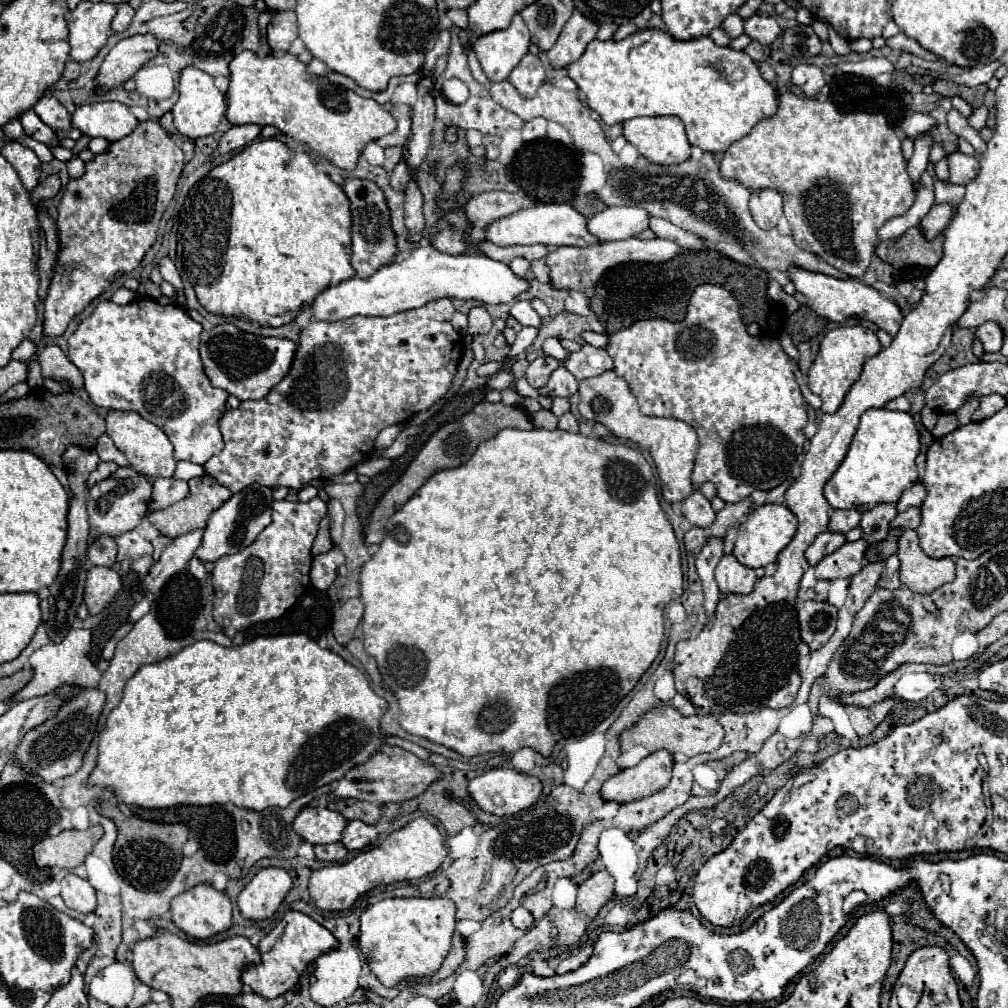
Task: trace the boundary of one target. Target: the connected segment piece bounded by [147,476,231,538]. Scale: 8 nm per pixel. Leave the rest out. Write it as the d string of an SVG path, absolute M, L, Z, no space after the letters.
M211 476L191 478L189 488L191 488L189 498L179 500L169 508L153 510L147 514L149 522L163 536L177 538L185 532L191 532L193 528L205 528L209 514L231 498L231 490Z

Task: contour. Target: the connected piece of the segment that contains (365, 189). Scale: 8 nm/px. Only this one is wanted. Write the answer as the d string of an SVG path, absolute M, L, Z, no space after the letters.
M347 178L341 188L351 202L351 216L353 216L351 266L355 268L357 276L371 276L381 266L389 264L397 254L395 234L389 224L389 208L385 204L385 196L383 196L381 188L377 188L377 184L373 184L371 180L361 180L361 178Z

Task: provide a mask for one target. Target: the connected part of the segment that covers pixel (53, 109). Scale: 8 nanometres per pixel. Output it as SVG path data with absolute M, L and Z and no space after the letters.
M43 96L35 108L37 116L51 126L53 130L61 130L61 132L69 132L71 130L71 114L67 112L67 108L53 96Z

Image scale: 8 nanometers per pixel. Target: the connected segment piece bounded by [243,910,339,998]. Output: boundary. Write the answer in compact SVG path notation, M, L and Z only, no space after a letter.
M289 910L283 920L259 942L257 950L261 954L261 964L259 966L249 966L243 972L243 984L249 986L255 994L263 998L277 998L289 990L299 992L299 978L305 972L305 968L319 958L325 952L331 952L339 946L337 938L317 924L313 918Z

